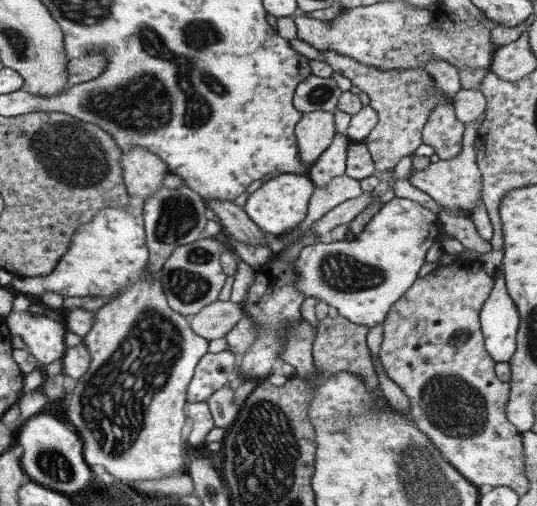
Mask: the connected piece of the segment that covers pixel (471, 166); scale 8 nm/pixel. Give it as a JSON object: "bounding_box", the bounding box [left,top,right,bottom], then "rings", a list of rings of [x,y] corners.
{"bounding_box":[408,112,485,215],"rings":[[[485,112],[479,115],[473,123],[464,126],[462,146],[457,156],[452,158],[453,160],[439,160],[433,164],[430,163],[428,169],[423,171],[413,169],[408,178],[417,188],[427,192],[429,198],[440,206],[449,210],[462,209],[467,215],[474,210],[478,200],[482,201],[482,174],[478,170],[475,143],[477,130],[479,130],[479,124],[483,122],[483,118],[485,118]]]}

